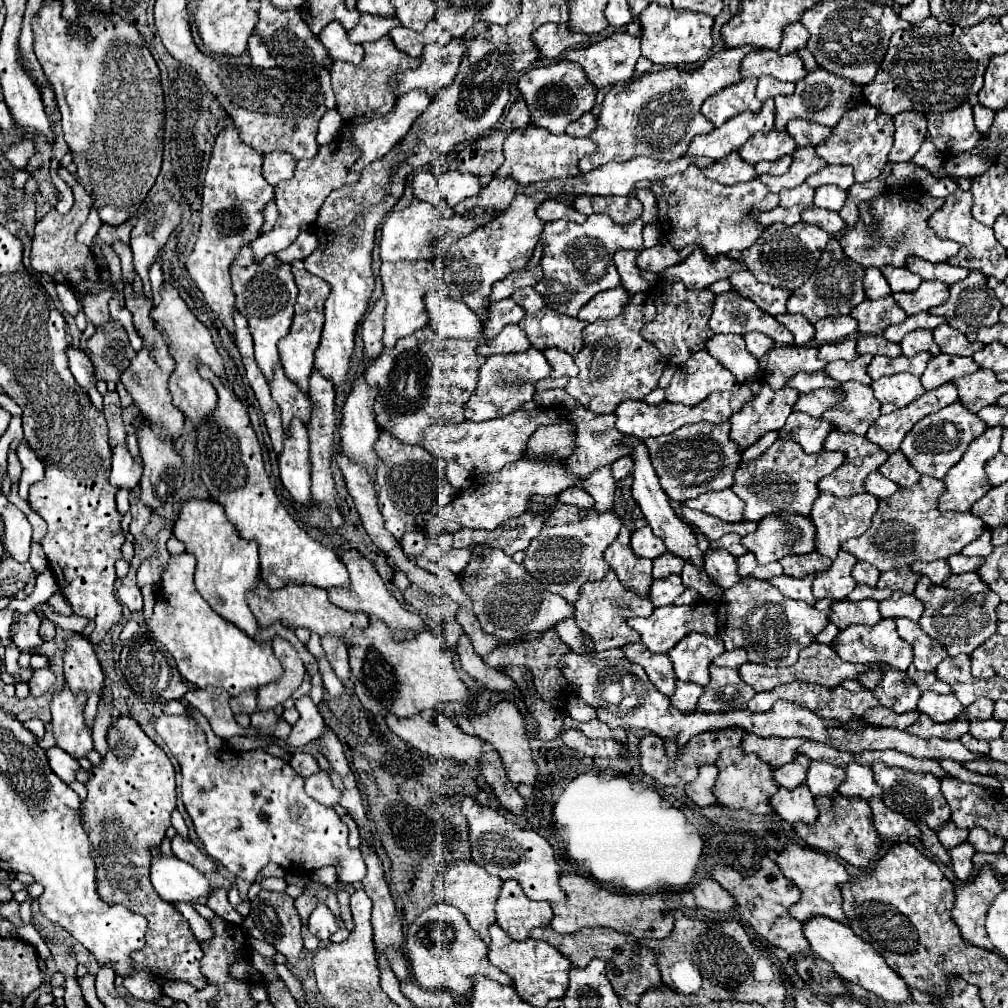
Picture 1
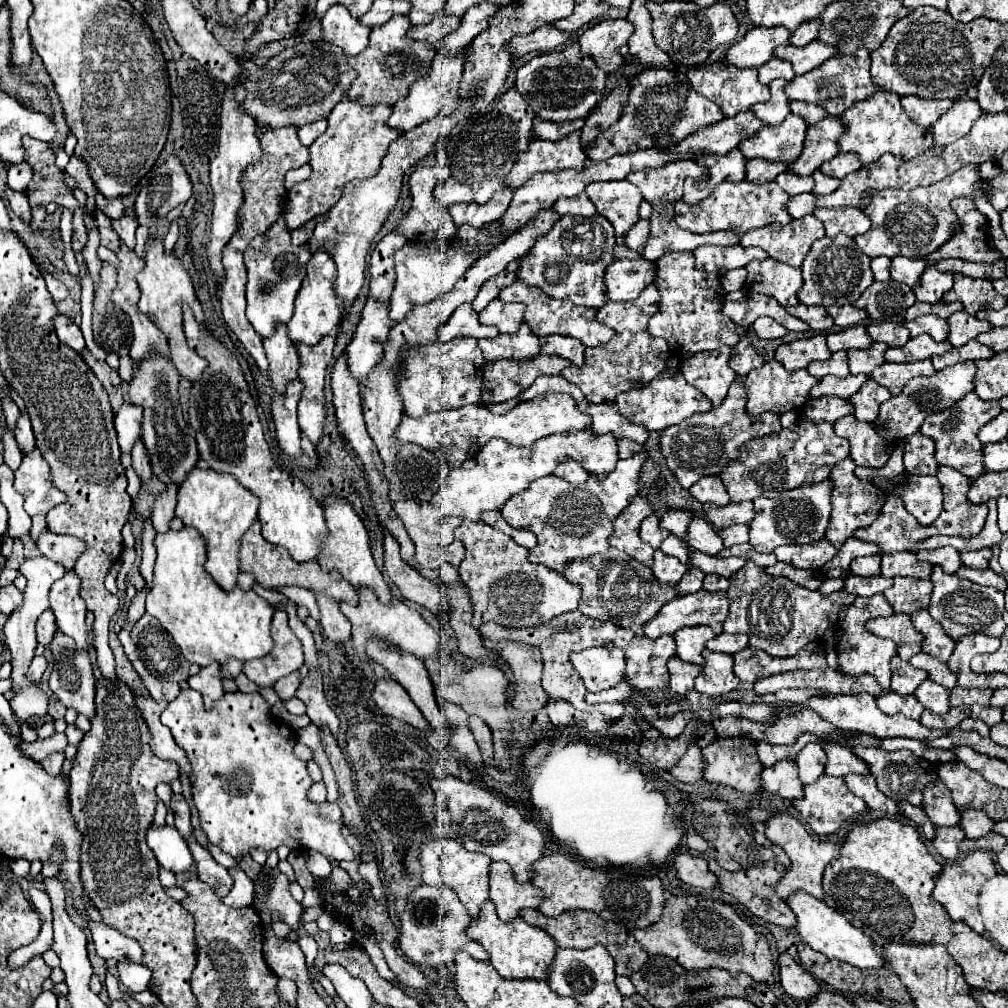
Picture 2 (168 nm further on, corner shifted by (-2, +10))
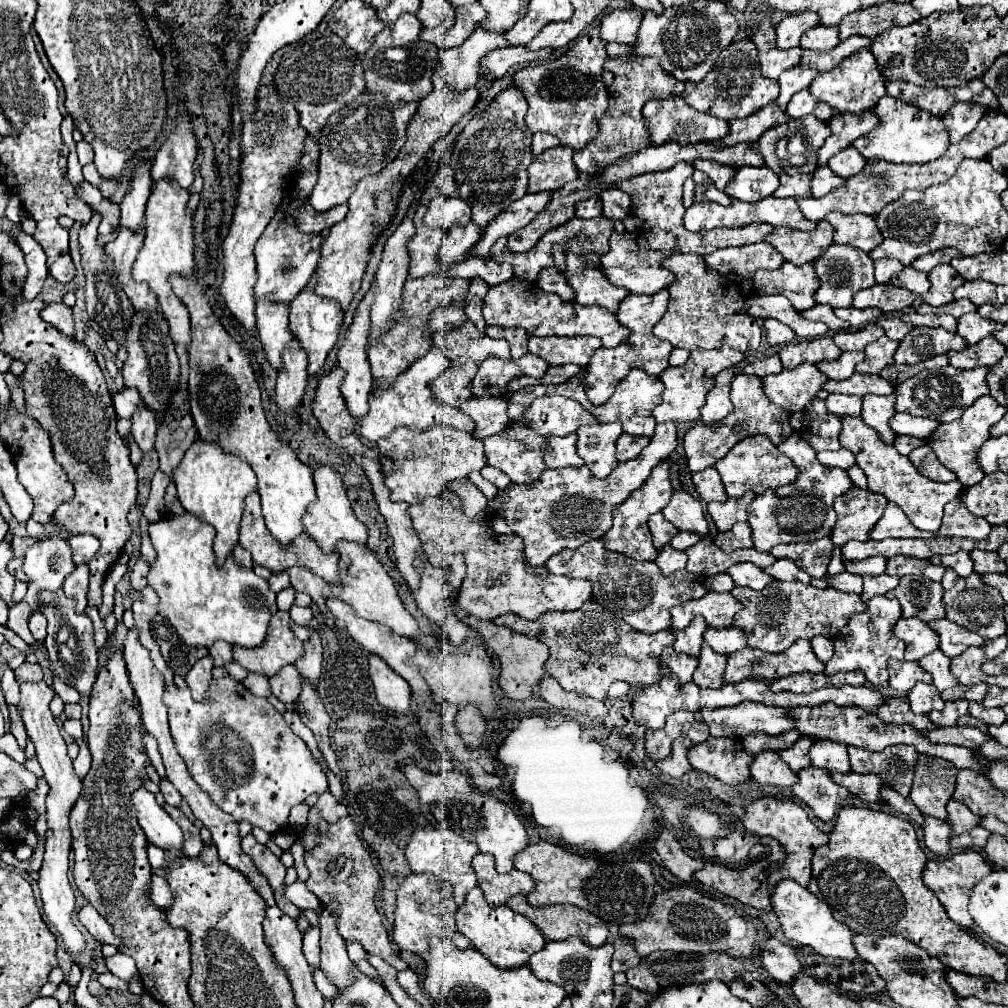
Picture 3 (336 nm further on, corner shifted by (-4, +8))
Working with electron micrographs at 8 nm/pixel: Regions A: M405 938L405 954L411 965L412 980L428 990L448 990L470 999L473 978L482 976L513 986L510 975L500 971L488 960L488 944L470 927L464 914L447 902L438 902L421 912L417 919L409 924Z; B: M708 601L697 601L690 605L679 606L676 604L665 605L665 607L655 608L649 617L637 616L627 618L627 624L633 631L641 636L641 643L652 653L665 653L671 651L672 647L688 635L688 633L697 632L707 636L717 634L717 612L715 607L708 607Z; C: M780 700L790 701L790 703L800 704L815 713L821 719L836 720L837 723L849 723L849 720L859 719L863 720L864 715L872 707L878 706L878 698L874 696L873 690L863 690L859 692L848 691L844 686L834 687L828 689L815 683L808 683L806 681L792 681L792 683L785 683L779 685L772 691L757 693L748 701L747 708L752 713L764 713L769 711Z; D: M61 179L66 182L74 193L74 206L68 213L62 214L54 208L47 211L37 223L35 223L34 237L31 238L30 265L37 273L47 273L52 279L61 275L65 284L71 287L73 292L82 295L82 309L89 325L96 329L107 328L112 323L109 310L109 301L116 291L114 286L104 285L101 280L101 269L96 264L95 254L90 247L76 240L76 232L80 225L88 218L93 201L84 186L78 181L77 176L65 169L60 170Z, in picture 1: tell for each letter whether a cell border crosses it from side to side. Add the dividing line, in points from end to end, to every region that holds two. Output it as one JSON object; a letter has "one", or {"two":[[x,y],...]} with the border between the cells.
{"A":"one","B":"one","C":"one","D":"one"}

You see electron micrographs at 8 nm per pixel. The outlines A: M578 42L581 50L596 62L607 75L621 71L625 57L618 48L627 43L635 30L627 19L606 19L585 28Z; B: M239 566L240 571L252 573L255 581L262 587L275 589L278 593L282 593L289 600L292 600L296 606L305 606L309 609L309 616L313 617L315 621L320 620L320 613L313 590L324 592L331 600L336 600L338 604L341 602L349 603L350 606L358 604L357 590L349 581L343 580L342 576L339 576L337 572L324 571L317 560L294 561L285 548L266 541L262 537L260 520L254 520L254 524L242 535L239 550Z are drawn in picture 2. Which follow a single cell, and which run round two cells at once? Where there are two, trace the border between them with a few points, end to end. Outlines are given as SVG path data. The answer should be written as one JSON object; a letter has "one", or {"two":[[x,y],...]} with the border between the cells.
{"A":"one","B":{"two":[[275,589],[278,586],[297,585],[312,590]]}}

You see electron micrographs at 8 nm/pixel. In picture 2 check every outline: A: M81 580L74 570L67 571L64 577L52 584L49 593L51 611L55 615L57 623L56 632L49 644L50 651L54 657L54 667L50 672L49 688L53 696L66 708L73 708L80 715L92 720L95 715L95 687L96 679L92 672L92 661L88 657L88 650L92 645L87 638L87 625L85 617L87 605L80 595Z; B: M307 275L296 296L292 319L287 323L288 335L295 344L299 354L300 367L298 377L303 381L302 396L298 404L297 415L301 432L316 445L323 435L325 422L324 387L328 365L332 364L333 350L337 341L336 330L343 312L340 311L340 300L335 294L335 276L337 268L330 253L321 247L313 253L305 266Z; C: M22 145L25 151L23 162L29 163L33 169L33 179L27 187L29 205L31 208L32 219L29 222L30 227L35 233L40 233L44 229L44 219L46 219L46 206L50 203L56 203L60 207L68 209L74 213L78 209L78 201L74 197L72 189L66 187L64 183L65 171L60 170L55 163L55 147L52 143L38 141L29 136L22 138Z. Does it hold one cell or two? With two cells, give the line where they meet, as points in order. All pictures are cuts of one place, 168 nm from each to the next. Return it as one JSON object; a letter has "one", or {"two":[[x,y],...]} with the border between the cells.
{"A":{"two":[[56,628],[65,634],[77,648],[87,650]]},"B":{"two":[[335,333],[327,333],[316,344],[311,346],[298,342],[295,344]]},"C":"one"}

